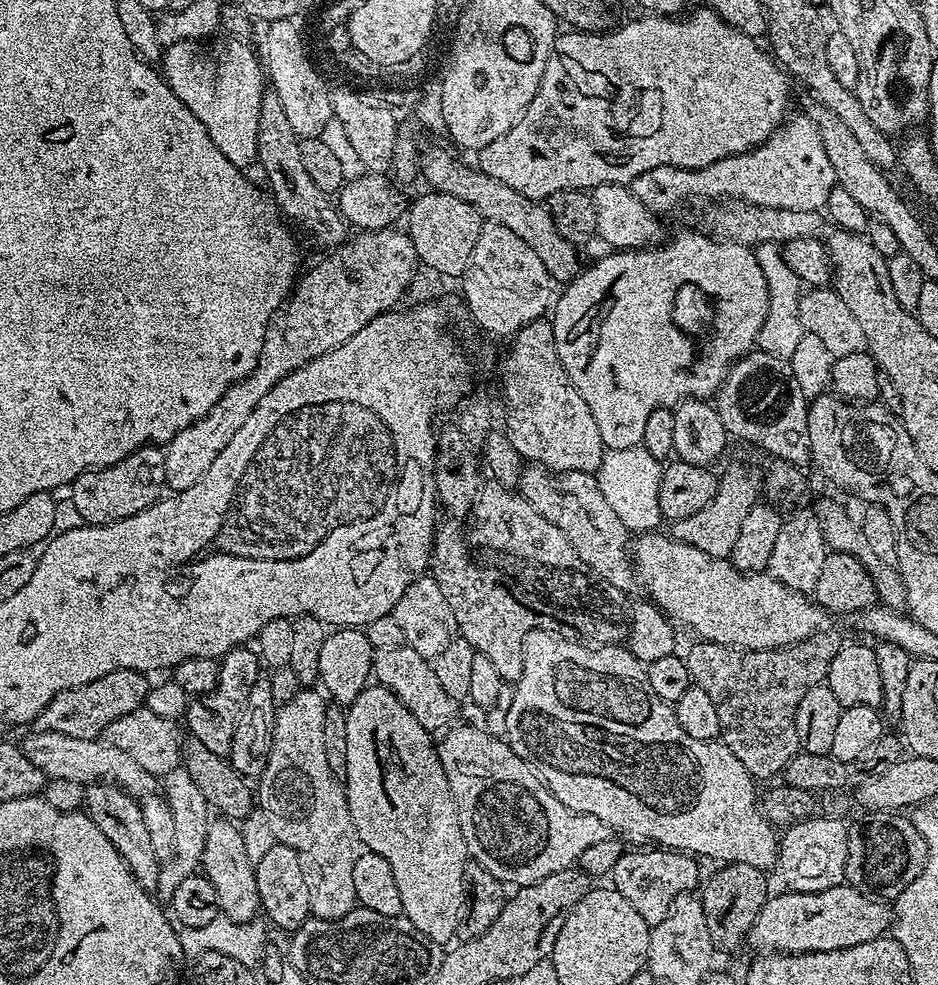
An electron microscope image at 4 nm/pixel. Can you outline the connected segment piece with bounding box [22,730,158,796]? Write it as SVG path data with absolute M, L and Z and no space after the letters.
M33 731L33 736L28 736L22 743L22 751L24 756L33 763L33 766L44 772L45 777L57 780L58 778L70 778L74 782L82 785L89 785L93 780L98 782L107 782L110 784L118 784L125 792L129 792L133 796L136 792L148 792L151 796L157 795L158 780L148 780L148 772L142 770L142 766L138 766L138 762L134 762L134 758L130 758L130 754L122 754L122 750L118 750L118 746L108 743L103 738L87 740L86 738L70 738L70 734L58 734L57 732L41 732Z

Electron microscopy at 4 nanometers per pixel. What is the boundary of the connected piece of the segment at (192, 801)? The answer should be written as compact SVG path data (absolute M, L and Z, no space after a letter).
M184 766L170 770L170 774L162 777L162 795L170 806L172 815L170 834L173 834L176 842L176 857L161 867L158 892L159 895L164 895L164 898L170 898L174 894L175 887L201 867L200 856L204 853L204 843L210 823L210 815L208 816L210 805L202 790L198 790L198 782L190 778L188 769Z

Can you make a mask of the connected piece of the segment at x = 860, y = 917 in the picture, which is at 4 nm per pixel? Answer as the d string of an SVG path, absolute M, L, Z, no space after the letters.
M845 882L836 888L821 892L789 892L781 891L781 896L769 895L765 900L758 918L748 933L747 943L753 944L760 954L795 954L797 952L829 952L846 946L858 946L862 942L876 940L889 931L894 920L894 912L880 900L871 900L867 891Z

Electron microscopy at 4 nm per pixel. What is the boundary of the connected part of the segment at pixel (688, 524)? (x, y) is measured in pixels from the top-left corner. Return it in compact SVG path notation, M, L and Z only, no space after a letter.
M736 460L724 473L719 473L714 498L702 510L671 525L670 535L674 540L681 540L703 552L719 553L721 557L731 557L734 542L742 530L746 514L758 503L762 495L762 472L744 460Z

